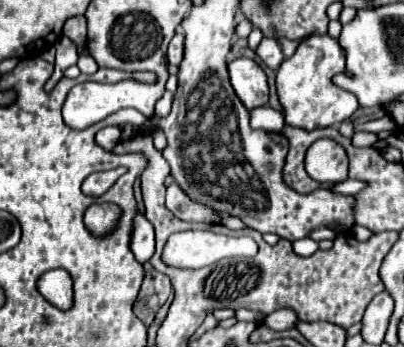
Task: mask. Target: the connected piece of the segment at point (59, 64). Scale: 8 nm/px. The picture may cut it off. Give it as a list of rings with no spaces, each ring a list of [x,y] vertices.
[[[61,38],[59,42],[55,42],[55,48],[57,48],[57,62],[55,62],[55,72],[53,76],[47,80],[45,84],[45,90],[51,92],[53,86],[59,82],[59,78],[63,76],[65,68],[69,68],[71,64],[77,64],[77,48],[75,44],[69,40],[69,38]]]

